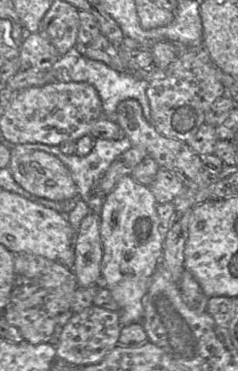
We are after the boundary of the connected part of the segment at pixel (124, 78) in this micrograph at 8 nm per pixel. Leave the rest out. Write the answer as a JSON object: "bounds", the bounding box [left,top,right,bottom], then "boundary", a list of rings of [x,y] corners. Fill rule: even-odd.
{"bounds":[65,55,152,124],"boundary":[[[77,55],[72,63],[65,69],[65,78],[74,82],[87,82],[95,87],[102,102],[102,114],[104,117],[116,122],[116,108],[126,99],[136,99],[141,107],[145,119],[152,124],[151,110],[146,95],[149,82],[137,78],[129,72],[119,72],[109,67],[104,62],[90,59],[83,55]]]}

